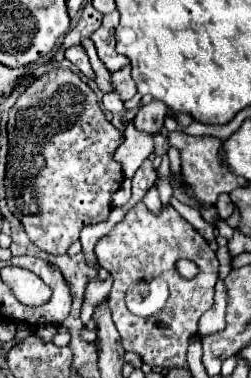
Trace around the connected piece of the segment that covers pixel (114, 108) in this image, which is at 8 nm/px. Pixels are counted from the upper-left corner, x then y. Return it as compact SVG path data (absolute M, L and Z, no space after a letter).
M115 93L104 94L102 103L106 110L113 112L113 114L119 114L119 112L123 112L125 110L124 103Z

